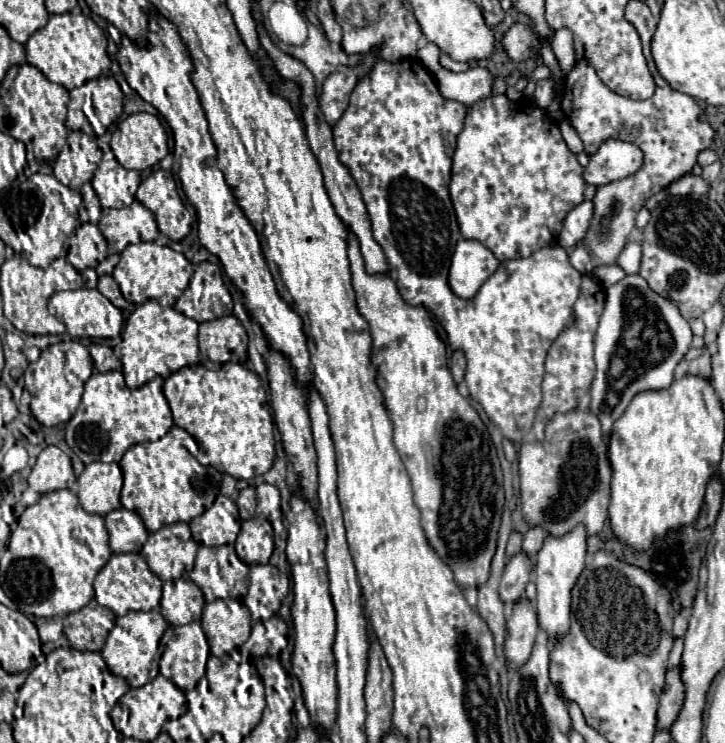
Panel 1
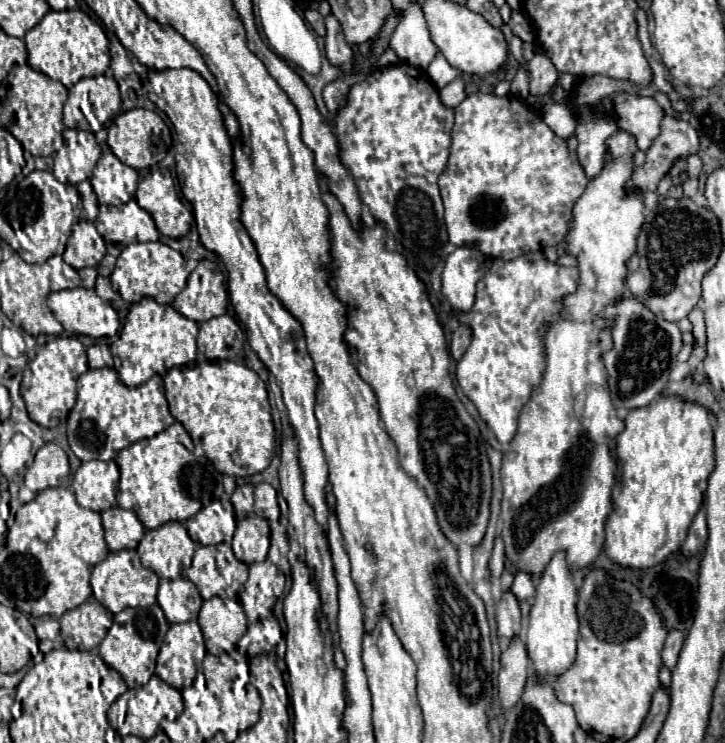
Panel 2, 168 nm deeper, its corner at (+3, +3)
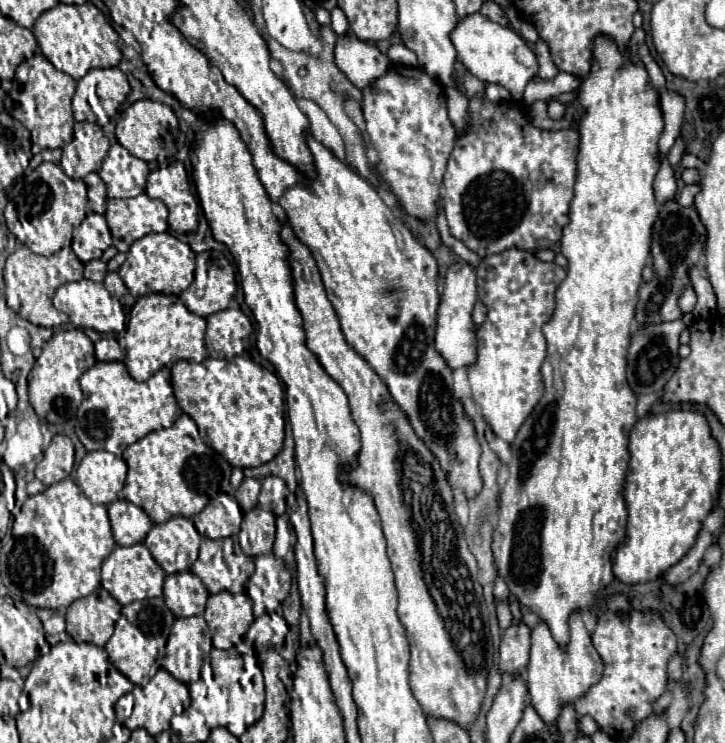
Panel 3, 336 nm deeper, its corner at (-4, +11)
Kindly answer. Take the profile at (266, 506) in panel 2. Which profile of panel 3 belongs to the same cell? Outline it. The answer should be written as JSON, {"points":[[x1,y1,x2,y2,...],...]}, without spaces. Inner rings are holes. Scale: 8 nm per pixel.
{"points":[[267,476,261,480,261,496,259,496,259,506,267,508,275,516,286,513,286,497,289,491,281,478,277,476]]}

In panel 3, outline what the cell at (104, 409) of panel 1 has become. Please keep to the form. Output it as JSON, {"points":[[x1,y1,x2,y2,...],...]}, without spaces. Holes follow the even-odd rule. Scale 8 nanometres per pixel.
{"points":[[97,362,79,378,83,404,77,410,75,432,81,444,91,450,107,450,121,456,127,446,149,432,171,427,178,417,178,403,173,396,171,370,161,368,147,382,135,382,123,362]]}

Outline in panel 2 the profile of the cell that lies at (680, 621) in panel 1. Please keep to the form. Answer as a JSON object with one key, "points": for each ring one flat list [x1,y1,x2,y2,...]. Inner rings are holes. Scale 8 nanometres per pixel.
{"points":[[678,630,668,632,668,638,666,638,666,644,664,644,664,650,662,650,662,660,664,660,664,666,668,666,670,670,676,666,682,642,684,642,682,632,678,632]]}

